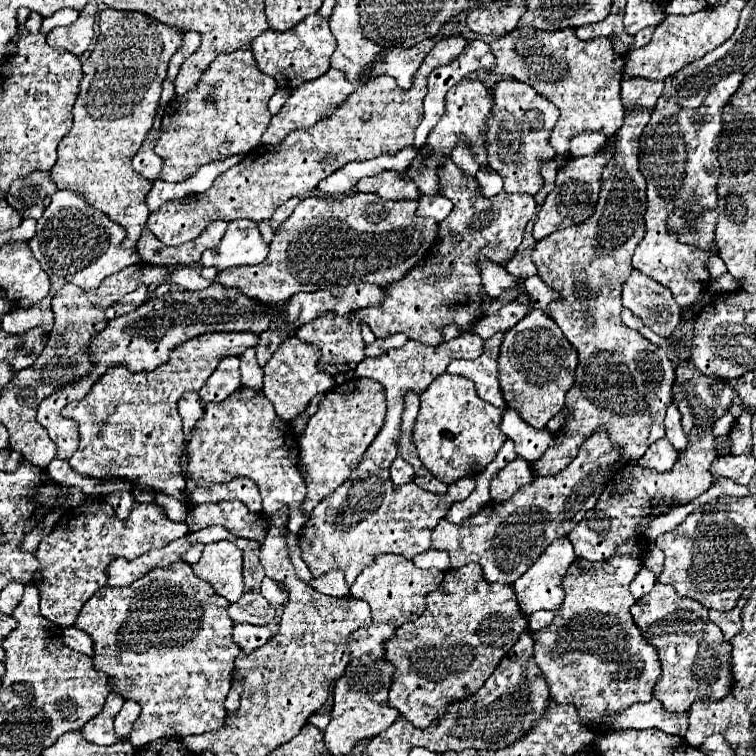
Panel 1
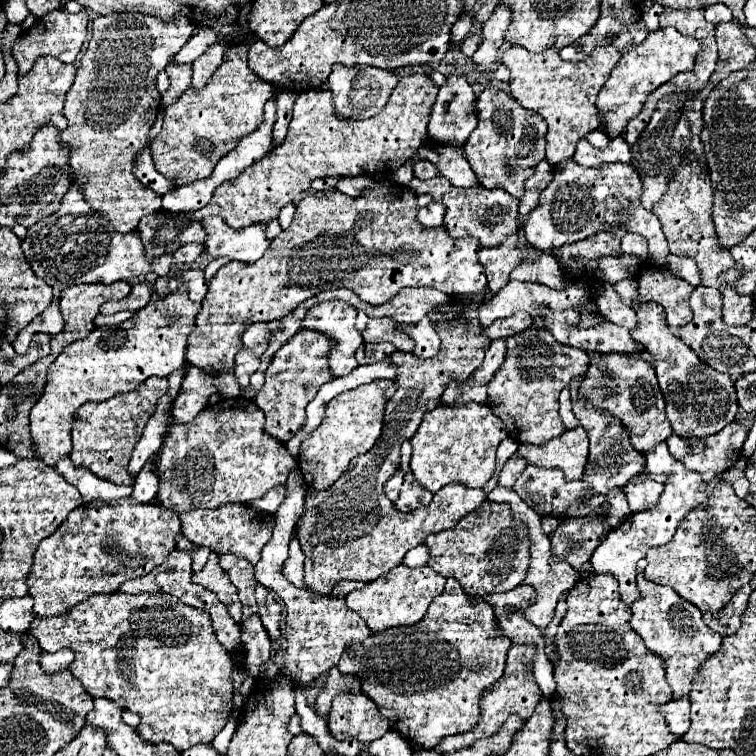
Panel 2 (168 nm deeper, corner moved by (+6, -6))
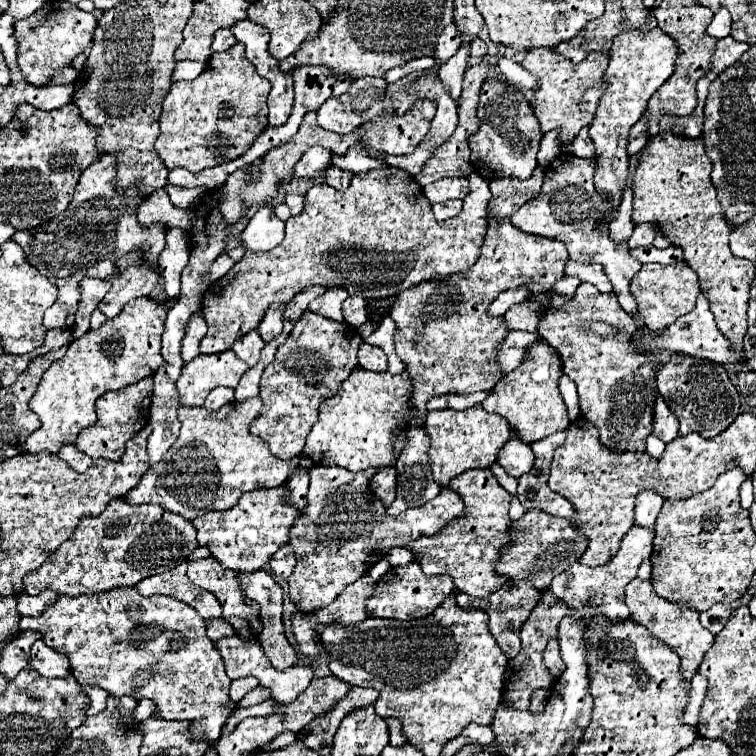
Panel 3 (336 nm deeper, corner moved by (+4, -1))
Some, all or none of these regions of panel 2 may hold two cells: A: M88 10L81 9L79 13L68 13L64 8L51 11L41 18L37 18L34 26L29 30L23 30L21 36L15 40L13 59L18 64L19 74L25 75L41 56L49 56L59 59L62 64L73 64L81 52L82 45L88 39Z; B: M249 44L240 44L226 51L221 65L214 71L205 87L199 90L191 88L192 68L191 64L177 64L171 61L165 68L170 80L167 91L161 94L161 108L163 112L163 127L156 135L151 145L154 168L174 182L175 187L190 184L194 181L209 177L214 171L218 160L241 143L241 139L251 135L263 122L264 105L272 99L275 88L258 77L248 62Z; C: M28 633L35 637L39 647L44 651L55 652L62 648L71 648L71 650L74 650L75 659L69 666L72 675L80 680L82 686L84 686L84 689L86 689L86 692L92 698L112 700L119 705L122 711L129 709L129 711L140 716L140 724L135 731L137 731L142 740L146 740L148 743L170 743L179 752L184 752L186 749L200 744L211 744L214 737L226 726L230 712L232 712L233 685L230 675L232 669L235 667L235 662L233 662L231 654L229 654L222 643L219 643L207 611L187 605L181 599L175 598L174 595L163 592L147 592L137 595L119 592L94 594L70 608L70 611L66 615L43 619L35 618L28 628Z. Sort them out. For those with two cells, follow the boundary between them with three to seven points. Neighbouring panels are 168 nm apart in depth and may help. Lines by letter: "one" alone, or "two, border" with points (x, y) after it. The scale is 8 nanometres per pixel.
A: one
B: two, border (191, 88), (188, 88), (176, 100), (162, 109)
C: one

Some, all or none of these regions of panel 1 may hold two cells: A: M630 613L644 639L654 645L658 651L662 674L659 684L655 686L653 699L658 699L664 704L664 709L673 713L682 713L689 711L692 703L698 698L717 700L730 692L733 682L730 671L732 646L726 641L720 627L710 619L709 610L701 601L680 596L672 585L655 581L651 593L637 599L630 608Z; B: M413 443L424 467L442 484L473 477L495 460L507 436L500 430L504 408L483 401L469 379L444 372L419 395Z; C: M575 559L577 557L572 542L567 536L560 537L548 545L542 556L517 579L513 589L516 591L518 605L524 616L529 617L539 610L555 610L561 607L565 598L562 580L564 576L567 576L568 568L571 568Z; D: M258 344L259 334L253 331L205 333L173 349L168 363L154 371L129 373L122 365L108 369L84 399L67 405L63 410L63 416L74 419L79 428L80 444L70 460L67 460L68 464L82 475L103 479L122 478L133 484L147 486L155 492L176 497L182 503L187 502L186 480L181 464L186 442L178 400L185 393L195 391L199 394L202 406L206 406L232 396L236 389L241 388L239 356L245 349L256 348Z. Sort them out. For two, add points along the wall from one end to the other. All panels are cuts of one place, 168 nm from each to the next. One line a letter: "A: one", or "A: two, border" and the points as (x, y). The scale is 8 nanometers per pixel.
A: one
B: one
C: one
D: two, border (238, 356), (226, 356), (215, 367), (197, 392)

